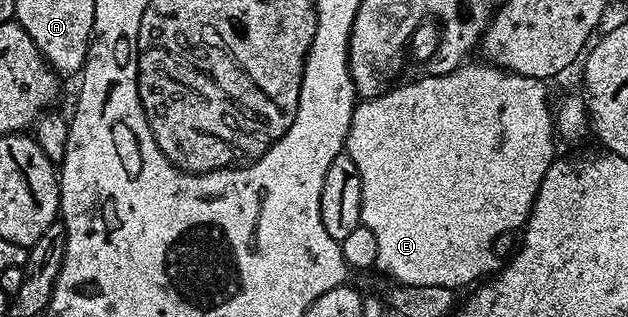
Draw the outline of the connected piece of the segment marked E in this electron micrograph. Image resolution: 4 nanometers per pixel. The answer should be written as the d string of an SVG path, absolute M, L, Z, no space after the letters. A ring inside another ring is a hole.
M489 62L470 63L463 63L462 67L457 68L455 72L449 72L443 76L429 74L430 76L424 77L423 80L414 80L411 84L399 83L397 86L391 87L390 91L382 96L377 96L371 100L362 100L354 105L344 152L345 155L352 158L352 162L356 162L356 170L360 170L362 223L368 226L368 230L372 230L372 234L376 234L376 242L380 242L377 271L387 272L398 284L444 286L445 288L461 290L465 284L471 283L470 285L473 285L475 282L489 277L500 264L500 257L494 253L496 238L500 234L514 232L525 225L526 219L530 217L536 194L540 190L540 182L544 178L550 163L556 159L556 151L554 152L556 133L552 104L546 101L547 85L536 78L528 78L515 72L508 72L506 69L499 68Z

